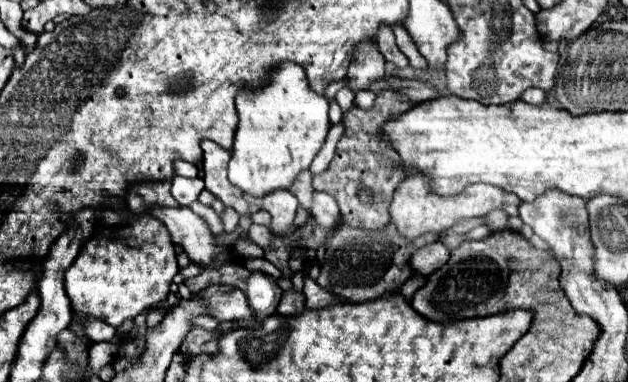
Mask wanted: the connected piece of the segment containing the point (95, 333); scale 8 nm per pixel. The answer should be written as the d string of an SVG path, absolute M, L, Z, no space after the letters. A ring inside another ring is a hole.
M85 321L85 335L97 343L97 341L109 341L115 335L115 327L105 325L105 321Z

